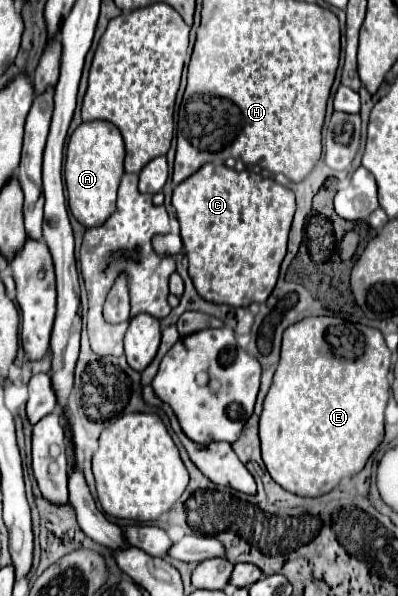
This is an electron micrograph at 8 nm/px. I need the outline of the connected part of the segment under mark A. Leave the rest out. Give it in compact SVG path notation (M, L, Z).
M89 121L81 123L67 143L65 157L65 185L67 185L67 205L73 217L85 227L103 225L115 211L117 187L123 175L125 145L119 129L109 121Z

